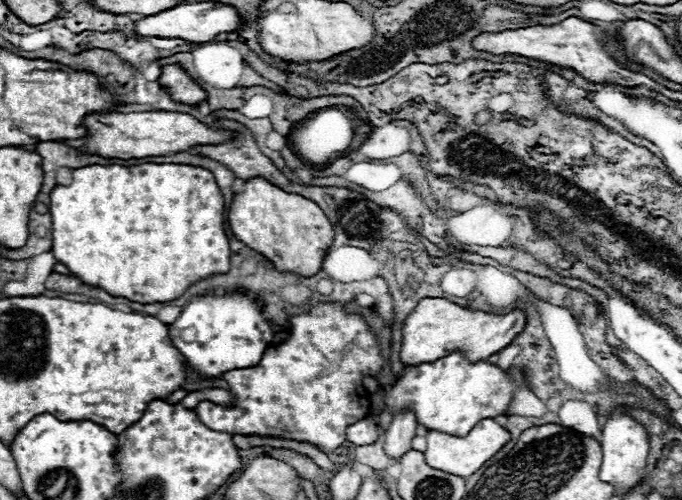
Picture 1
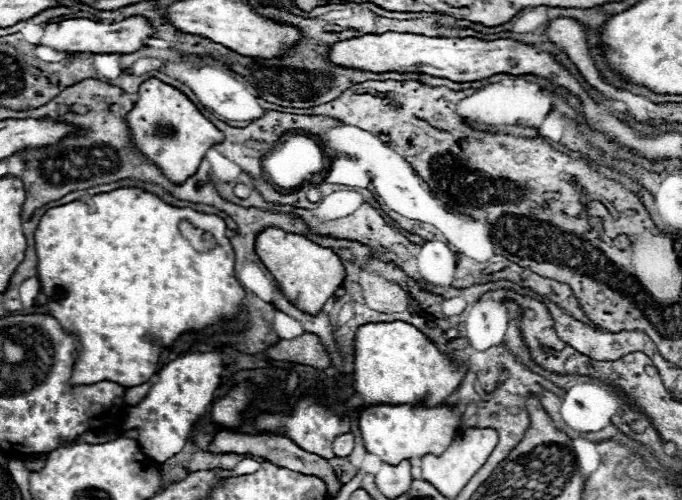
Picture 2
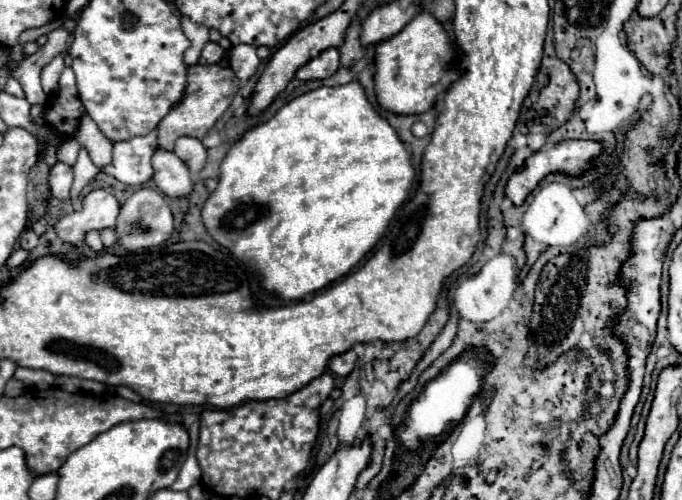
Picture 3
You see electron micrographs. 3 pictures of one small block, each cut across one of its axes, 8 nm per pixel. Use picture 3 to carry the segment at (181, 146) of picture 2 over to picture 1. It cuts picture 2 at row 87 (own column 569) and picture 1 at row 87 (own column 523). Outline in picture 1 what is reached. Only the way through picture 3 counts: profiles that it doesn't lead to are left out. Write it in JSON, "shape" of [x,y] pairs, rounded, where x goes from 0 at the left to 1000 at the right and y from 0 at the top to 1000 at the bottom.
{"shape":[[[264,128],[240,132],[238,136],[238,152],[235,152],[235,168],[249,180],[252,196],[258,204],[293,208],[296,200],[305,196],[302,180],[290,164],[284,164]]]}

